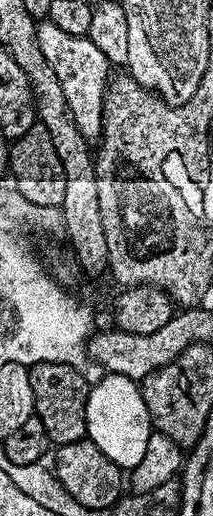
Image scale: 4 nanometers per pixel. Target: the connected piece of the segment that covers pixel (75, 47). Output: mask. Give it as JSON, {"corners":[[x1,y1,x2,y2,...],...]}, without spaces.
{"corners":[[48,19,39,20,37,26,40,51,44,51,48,67,52,67,52,71,56,71,56,79,60,79,64,99,80,135,84,135,88,143,97,142,102,135,102,108,106,90,112,80,110,60,104,51,100,51,100,47,96,47,96,43,90,41,89,36,68,35,68,31,60,31,60,27]]}

